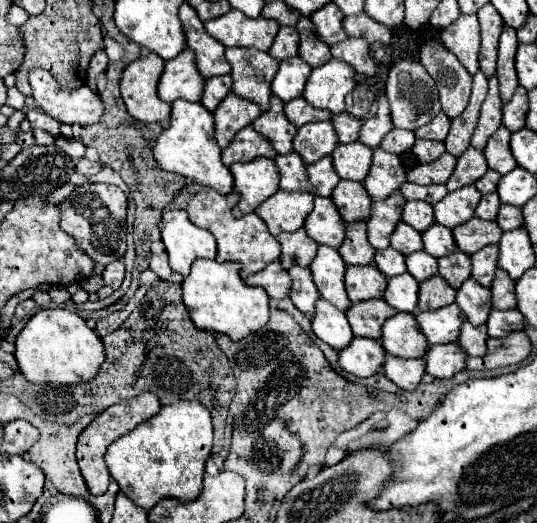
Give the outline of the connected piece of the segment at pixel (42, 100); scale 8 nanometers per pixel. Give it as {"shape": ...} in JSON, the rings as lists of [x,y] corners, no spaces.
{"shape":[[[35,68],[29,74],[29,82],[33,88],[35,106],[63,124],[95,124],[105,112],[101,96],[89,86],[63,90],[59,82],[41,68]]]}

